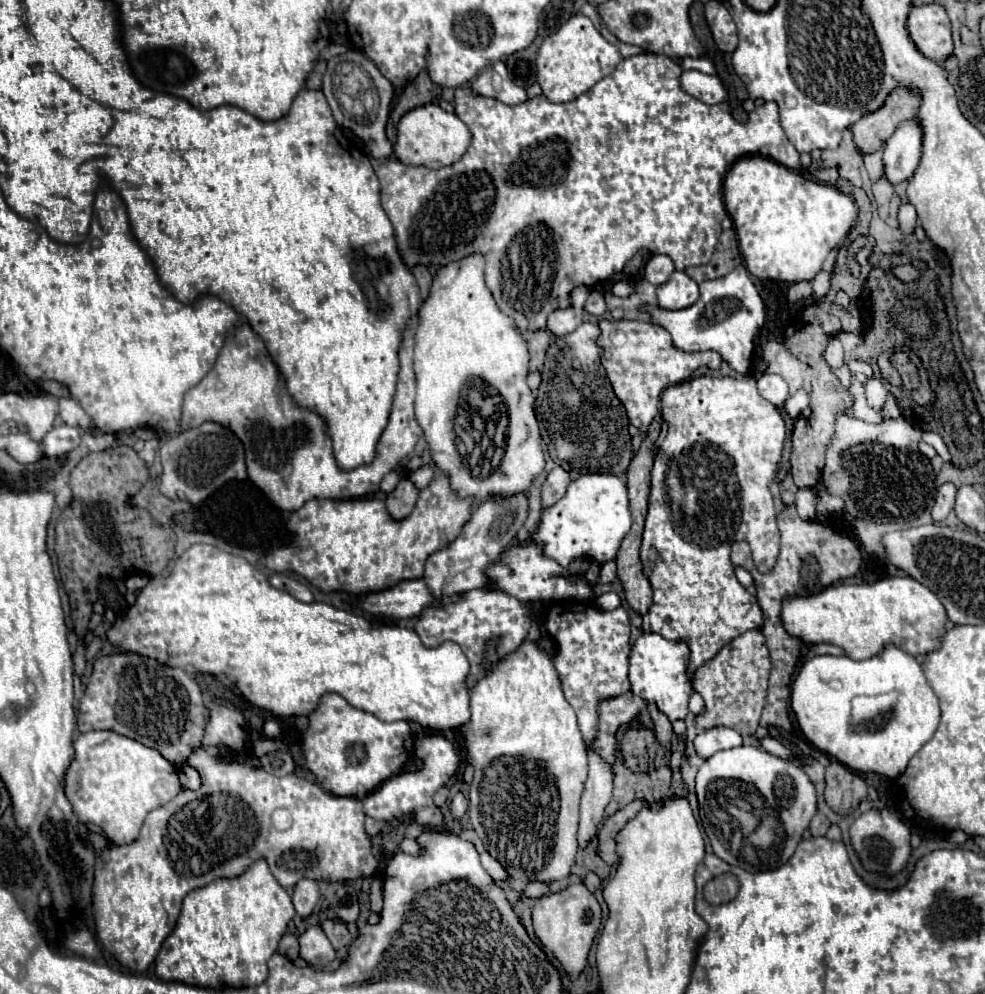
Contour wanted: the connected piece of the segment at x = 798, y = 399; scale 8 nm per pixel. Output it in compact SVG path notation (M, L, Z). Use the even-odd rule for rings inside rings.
M799 389L795 395L791 395L787 399L785 411L787 411L787 415L791 419L795 419L795 417L799 417L803 413L803 409L807 409L807 405L809 405L809 397L807 397L807 393L803 389Z

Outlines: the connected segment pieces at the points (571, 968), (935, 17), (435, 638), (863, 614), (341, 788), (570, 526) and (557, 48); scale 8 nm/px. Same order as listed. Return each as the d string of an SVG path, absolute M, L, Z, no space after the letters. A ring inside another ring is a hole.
M583 883L571 885L561 893L543 895L537 899L533 909L533 927L535 935L549 951L553 951L553 955L563 963L565 971L571 977L577 977L587 963L589 949L593 945L597 929L601 927L601 907Z
M937 3L913 7L907 19L909 35L917 49L931 61L945 61L953 53L951 23L945 9Z
M519 491L513 495L489 495L473 513L473 521L463 527L463 533L451 545L427 559L423 579L431 593L441 599L443 607L425 607L419 615L415 631L425 647L437 647L443 641L465 645L465 655L471 663L471 673L467 677L469 687L473 687L473 683L483 675L481 651L489 637L499 635L503 639L499 645L499 655L505 655L519 647L531 627L525 603L495 589L483 573L491 561L497 561L499 553L513 541L513 537L517 537L527 515L529 491Z
M903 575L903 577L887 577L875 583L863 583L863 585L831 585L825 587L821 593L807 595L807 597L785 597L783 609L781 609L781 623L783 629L791 635L801 639L803 643L831 643L837 647L843 647L845 653L851 659L867 659L871 655L877 655L887 643L897 645L909 655L925 655L929 651L939 649L939 639L945 633L947 613L927 587L923 587L919 581Z
M325 693L317 709L309 715L303 753L307 769L325 791L363 799L391 775L400 773L403 763L413 753L413 739L405 721L379 721L371 713L351 707L341 695Z
M589 473L571 481L563 499L541 515L535 531L535 541L543 547L545 555L567 567L575 557L589 557L597 563L615 559L621 539L631 529L631 511L627 501L627 487L619 475Z
M573 15L561 29L549 35L539 53L537 53L537 81L543 89L543 95L553 103L573 101L579 95L587 93L599 79L613 73L621 63L619 49L603 39L603 35L593 27L589 17Z

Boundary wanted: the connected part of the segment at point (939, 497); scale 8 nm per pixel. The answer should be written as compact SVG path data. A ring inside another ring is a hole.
M943 483L935 495L935 505L931 509L931 515L933 515L933 521L943 521L949 511L953 509L955 505L955 493L957 493L957 487L953 483Z

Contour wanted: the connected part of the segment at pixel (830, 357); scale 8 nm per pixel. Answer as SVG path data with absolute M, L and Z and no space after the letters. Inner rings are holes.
M837 337L829 339L829 345L825 349L825 361L829 363L829 367L841 367L843 365L843 347L837 341Z

